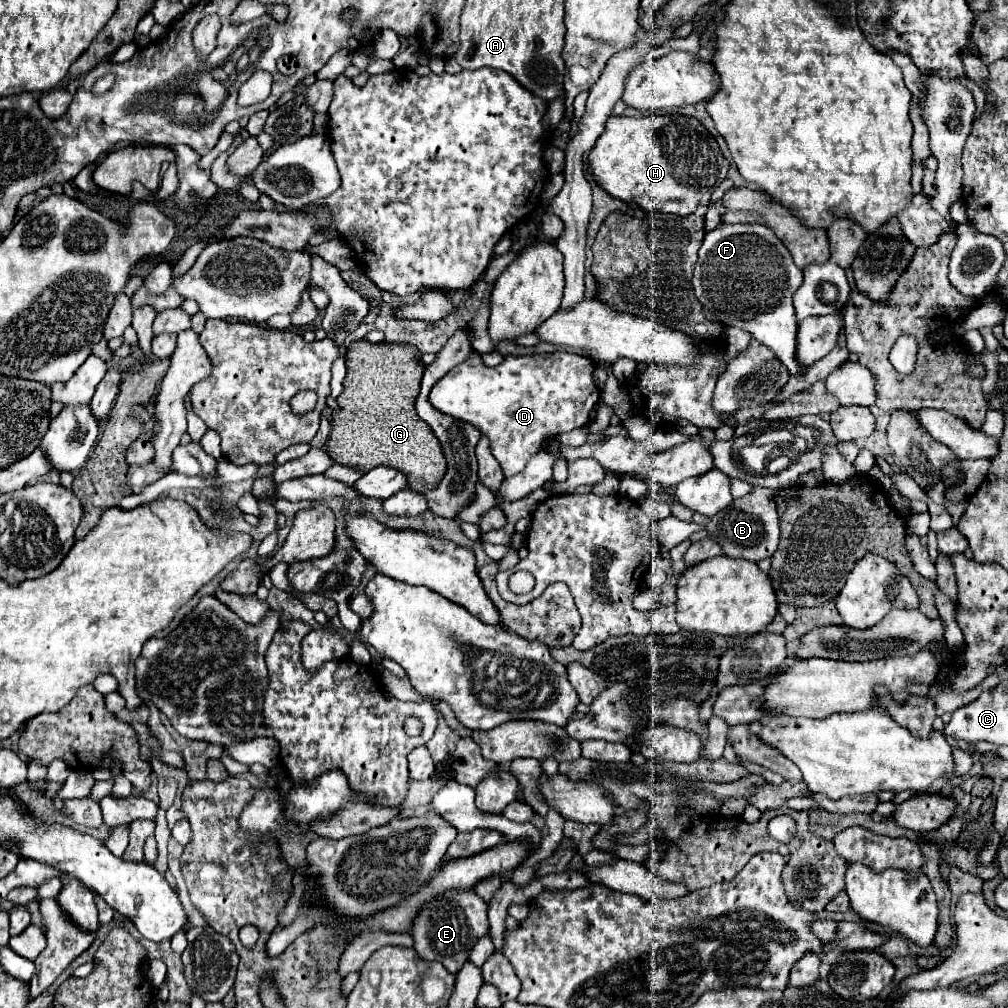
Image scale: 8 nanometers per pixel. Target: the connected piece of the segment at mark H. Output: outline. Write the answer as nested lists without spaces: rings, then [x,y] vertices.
[[[667,114],[663,118],[611,116],[607,120],[605,132],[589,152],[589,174],[611,196],[625,202],[637,202],[649,212],[667,212],[681,216],[695,212],[699,204],[707,204],[711,200],[713,190],[727,178],[727,168],[729,162],[721,154],[717,140],[707,132],[707,128],[699,120],[681,114]]]

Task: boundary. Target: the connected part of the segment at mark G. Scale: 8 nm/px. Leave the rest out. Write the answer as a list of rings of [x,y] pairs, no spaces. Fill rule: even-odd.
[[[355,340],[347,348],[345,364],[345,390],[337,398],[339,408],[333,412],[327,454],[337,464],[363,474],[375,466],[391,466],[407,476],[409,488],[415,492],[435,488],[445,476],[447,462],[439,440],[415,412],[415,400],[425,372],[419,350],[397,342],[369,344]]]

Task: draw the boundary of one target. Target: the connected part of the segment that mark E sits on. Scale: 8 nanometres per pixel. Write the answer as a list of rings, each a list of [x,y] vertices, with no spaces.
[[[443,892],[441,896],[435,896],[421,910],[411,930],[417,954],[425,960],[441,962],[451,974],[461,970],[477,940],[487,932],[487,904],[475,892]]]

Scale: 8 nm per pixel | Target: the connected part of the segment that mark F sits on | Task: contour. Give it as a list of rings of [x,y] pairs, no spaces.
[[[719,224],[715,230],[707,232],[703,238],[703,246],[699,250],[699,260],[693,272],[693,290],[697,300],[703,304],[705,314],[711,322],[717,322],[723,328],[735,326],[745,332],[751,332],[755,340],[769,346],[777,358],[787,366],[791,374],[801,374],[793,360],[795,336],[797,336],[797,320],[793,310],[793,294],[803,284],[803,272],[795,266],[793,256],[785,248],[785,244],[777,238],[777,234],[765,224]]]

